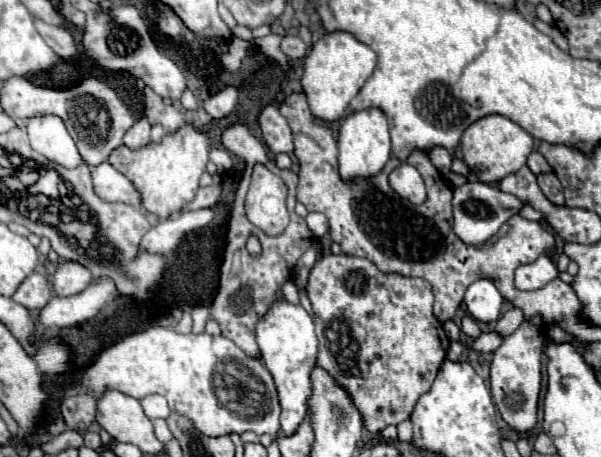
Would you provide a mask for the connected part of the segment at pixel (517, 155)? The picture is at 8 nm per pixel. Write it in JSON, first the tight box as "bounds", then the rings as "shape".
{"bounds":[461,115,533,183],"shape":[[[487,115],[471,123],[461,137],[463,161],[469,165],[473,175],[483,183],[497,183],[501,177],[521,169],[533,151],[533,137],[517,123],[503,115]]]}

